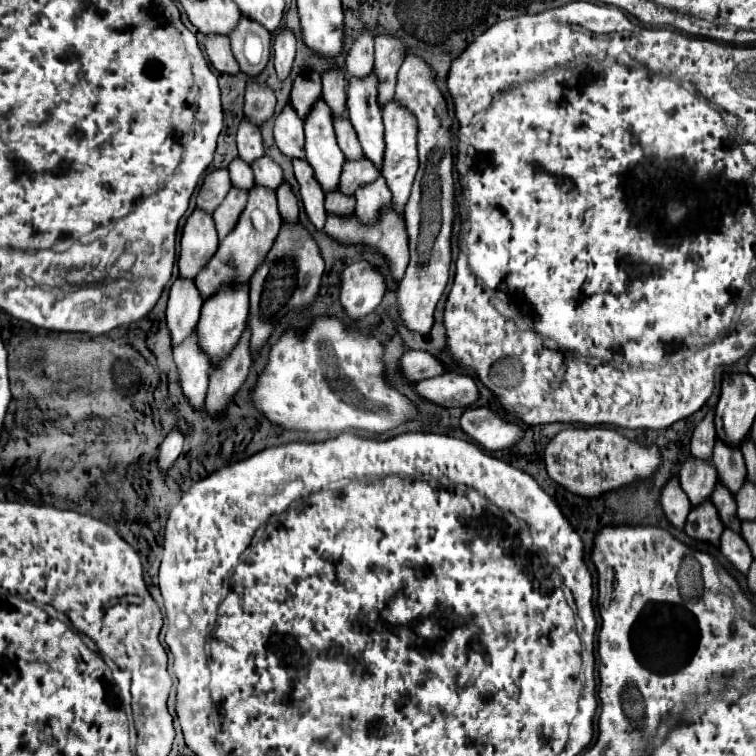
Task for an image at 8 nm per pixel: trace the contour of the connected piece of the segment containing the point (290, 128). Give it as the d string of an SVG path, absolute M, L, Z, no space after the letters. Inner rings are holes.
M289 103L275 117L275 143L287 157L303 157L303 119Z

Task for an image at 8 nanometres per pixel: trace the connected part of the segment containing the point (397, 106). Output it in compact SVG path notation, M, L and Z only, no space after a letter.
M389 101L383 107L383 123L385 123L385 157L383 157L383 167L381 167L381 175L387 179L387 185L393 193L393 205L395 209L401 213L407 197L411 193L411 185L419 167L419 159L417 159L417 121L415 115L409 109L403 109L403 105L399 101Z

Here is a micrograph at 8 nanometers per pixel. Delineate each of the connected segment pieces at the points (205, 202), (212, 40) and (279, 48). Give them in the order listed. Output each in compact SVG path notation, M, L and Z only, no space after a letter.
M213 169L199 193L197 193L197 207L205 209L207 213L215 211L215 205L219 205L219 201L223 201L223 197L227 195L227 189L231 189L231 179L229 179L229 171L227 169Z
M209 33L205 39L205 51L209 55L211 65L221 71L221 73L229 73L235 75L239 73L239 65L231 53L229 47L229 37L227 35L219 35L219 33Z
M283 27L273 43L273 51L275 51L275 69L279 79L285 79L291 71L293 59L295 59L295 33L289 27Z

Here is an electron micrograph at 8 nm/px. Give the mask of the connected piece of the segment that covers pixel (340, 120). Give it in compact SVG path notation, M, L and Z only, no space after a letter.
M347 115L333 117L333 127L335 127L335 133L337 133L337 143L339 143L341 151L345 153L345 157L347 159L363 157L363 149L361 149L361 143L357 139L357 131L353 129L349 117Z

